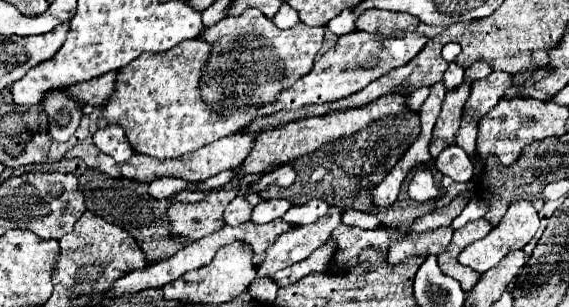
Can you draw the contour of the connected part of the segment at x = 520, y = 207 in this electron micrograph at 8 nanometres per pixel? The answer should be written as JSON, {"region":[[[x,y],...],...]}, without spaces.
{"region":[[[515,201],[511,203],[511,207],[507,209],[505,217],[501,219],[501,223],[497,227],[491,229],[491,233],[479,241],[473,241],[471,245],[467,245],[461,255],[459,255],[459,261],[471,269],[475,269],[477,273],[485,273],[489,271],[493,265],[497,265],[497,261],[507,255],[509,251],[515,251],[515,249],[523,249],[535,235],[535,231],[539,229],[539,217],[537,217],[537,211],[533,209],[533,205],[529,201]]]}

